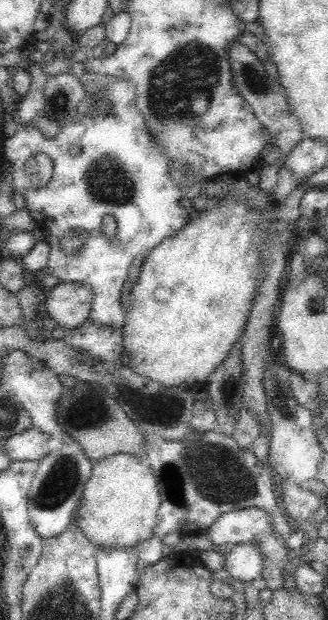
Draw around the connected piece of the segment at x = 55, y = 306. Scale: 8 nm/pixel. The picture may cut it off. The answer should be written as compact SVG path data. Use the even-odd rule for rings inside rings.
M60 282L57 286L45 291L44 302L47 314L61 328L72 329L81 326L89 319L92 290L77 282Z

